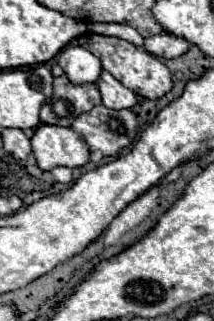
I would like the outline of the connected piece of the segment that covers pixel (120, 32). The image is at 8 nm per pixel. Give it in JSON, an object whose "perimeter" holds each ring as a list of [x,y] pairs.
{"perimeter":[[[90,23],[88,25],[88,33],[96,33],[96,35],[112,35],[124,41],[130,41],[136,47],[144,45],[142,35],[130,27],[130,25],[120,25],[120,23]]]}

